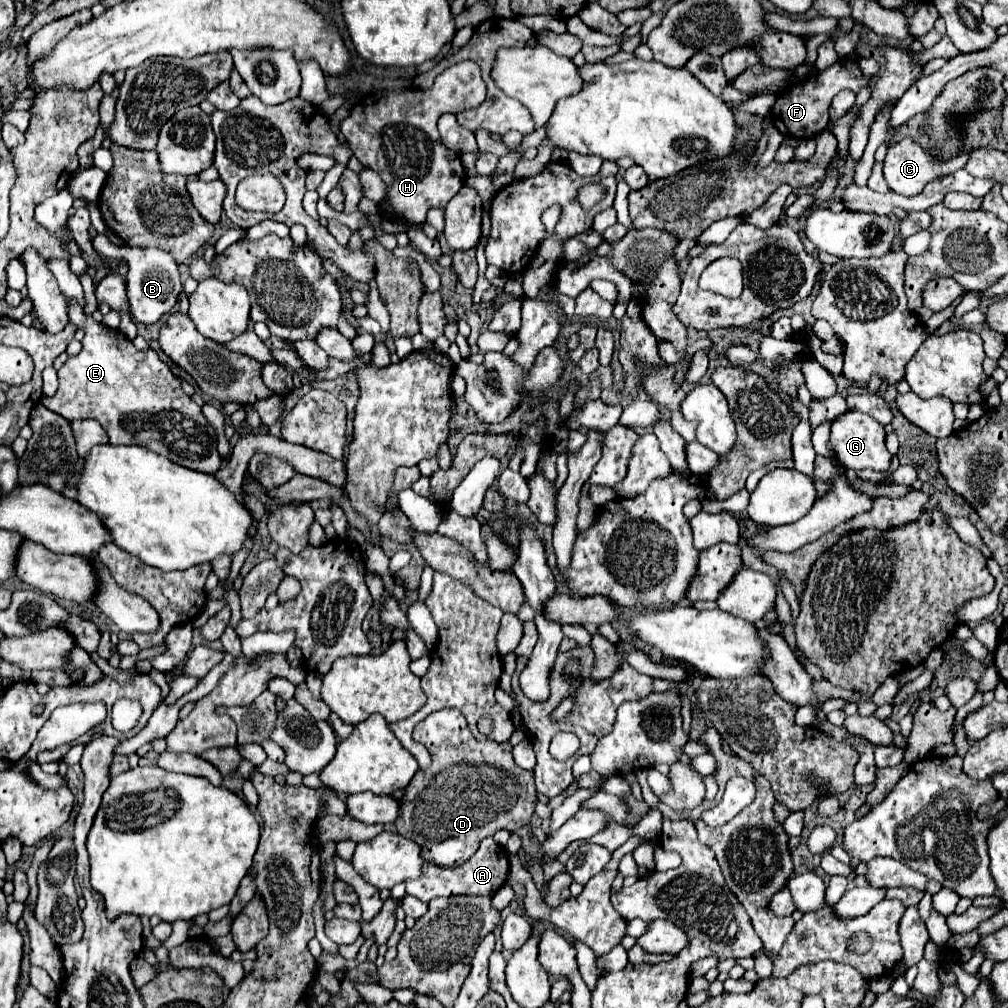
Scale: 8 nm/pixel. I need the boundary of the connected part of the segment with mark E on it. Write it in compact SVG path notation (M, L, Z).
M68 298L68 318L74 326L86 332L82 340L82 352L78 356L70 356L64 362L64 366L58 370L60 386L56 394L44 396L42 404L70 422L80 420L80 418L98 420L102 428L108 432L112 446L144 446L160 456L170 458L172 462L180 466L214 474L222 466L222 458L216 450L216 444L218 444L216 430L208 424L200 406L192 402L190 396L184 394L180 380L172 374L168 364L160 360L158 352L154 352L152 348L146 352L138 352L136 346L130 340L126 340L126 336L120 334L120 330L112 332L102 322L94 324L94 320L84 314L76 298Z

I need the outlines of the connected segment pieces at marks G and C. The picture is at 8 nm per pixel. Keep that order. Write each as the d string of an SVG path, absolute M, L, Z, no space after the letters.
M848 410L842 416L838 416L832 422L832 434L830 434L830 446L834 450L834 460L844 470L864 470L870 468L874 472L884 472L890 466L892 454L884 446L884 426L878 424L872 416L866 416L864 412Z
M902 138L902 140L894 142L894 144L888 148L888 152L886 152L884 178L886 178L888 186L890 186L894 192L904 194L904 196L912 196L912 194L922 192L922 188L924 188L928 182L960 170L962 164L966 164L966 156L956 156L956 158L952 158L952 160L948 160L948 162L942 162L942 160L934 158L932 154L928 154L916 140L912 140L912 138Z

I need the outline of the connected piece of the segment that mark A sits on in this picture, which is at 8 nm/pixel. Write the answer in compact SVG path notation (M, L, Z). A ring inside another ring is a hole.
M484 838L478 846L478 850L460 866L456 868L446 868L438 864L426 864L422 870L424 874L418 880L408 880L406 882L406 892L420 898L422 902L430 902L436 896L494 896L506 882L510 870L508 862L508 852L506 848L498 846L492 838Z

